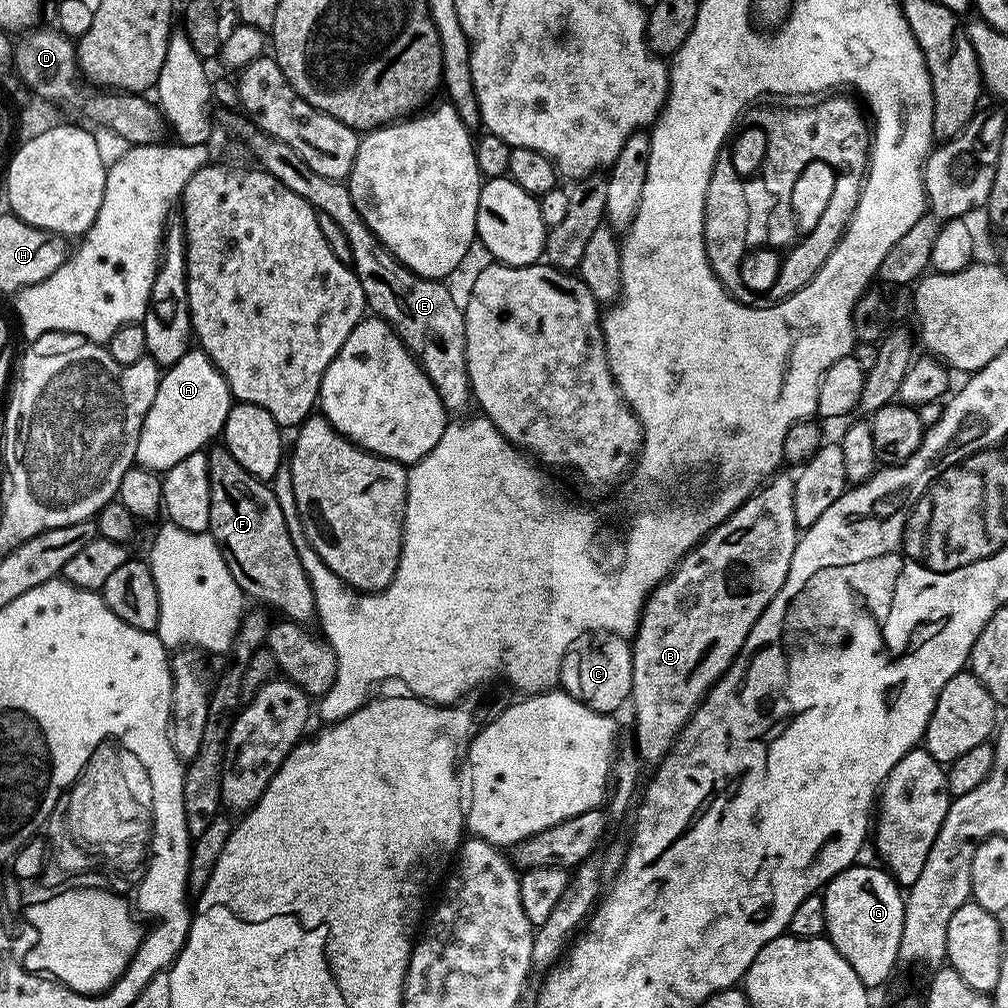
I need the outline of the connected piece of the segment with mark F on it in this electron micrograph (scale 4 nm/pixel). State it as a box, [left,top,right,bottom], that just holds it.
[207,444,315,624]

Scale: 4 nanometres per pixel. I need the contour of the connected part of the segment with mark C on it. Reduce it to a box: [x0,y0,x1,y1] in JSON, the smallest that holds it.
[559,633,633,715]

